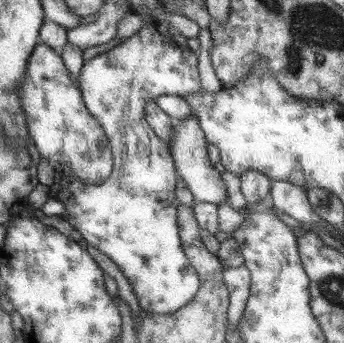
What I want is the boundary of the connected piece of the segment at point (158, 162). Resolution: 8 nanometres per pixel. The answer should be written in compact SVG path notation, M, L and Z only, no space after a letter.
M154 20L142 26L133 36L116 47L88 60L81 68L79 85L87 109L106 131L114 152L114 171L101 185L84 184L74 173L67 181L57 175L54 197L64 204L62 217L72 225L92 247L107 255L129 279L134 296L142 310L170 314L182 310L200 290L202 280L189 262L179 238L177 185L178 168L168 142L160 138L146 118L148 100L161 96L197 94L203 89L198 55L187 46L187 38L164 20Z

